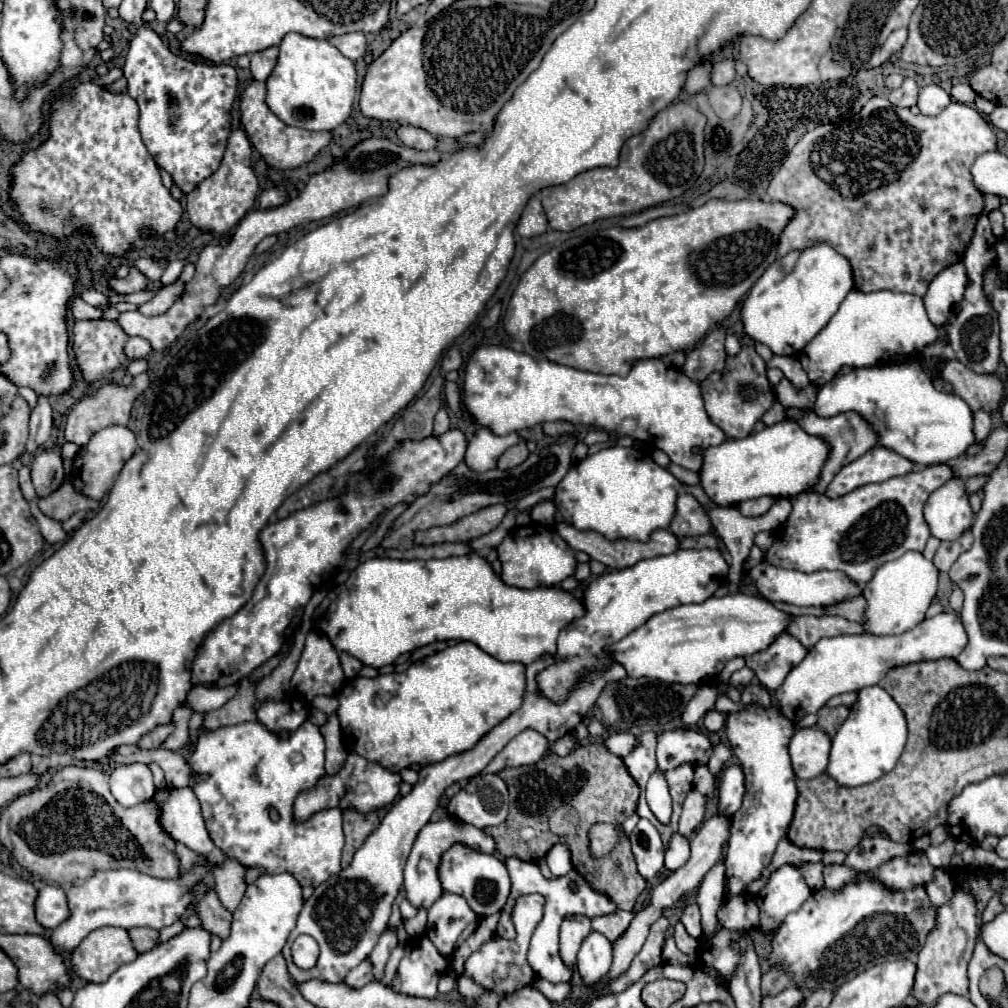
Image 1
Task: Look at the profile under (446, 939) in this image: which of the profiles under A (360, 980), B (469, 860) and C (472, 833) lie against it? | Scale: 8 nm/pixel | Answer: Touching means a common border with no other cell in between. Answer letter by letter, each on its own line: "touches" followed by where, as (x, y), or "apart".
A: apart
B: touches (465, 902)
C: touches (436, 900)

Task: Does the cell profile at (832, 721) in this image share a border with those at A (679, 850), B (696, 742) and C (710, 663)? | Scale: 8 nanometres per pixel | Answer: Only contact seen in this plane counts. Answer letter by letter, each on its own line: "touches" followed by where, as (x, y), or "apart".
A: apart
B: apart
C: apart

